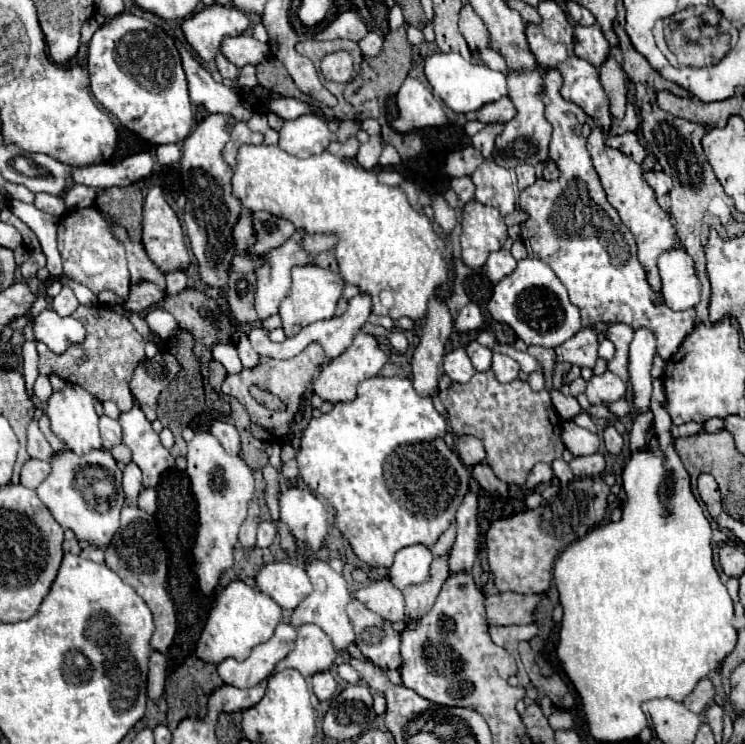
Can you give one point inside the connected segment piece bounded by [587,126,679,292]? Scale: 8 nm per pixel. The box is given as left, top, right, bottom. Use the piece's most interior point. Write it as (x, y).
(622, 179)

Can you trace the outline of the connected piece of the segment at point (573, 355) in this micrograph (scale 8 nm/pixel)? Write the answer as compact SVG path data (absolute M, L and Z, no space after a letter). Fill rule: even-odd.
M587 326L583 330L579 330L573 338L569 338L569 342L561 344L559 348L555 348L559 362L569 362L569 364L577 364L577 366L589 366L593 368L595 360L597 360L597 348L599 348L599 340L597 340L597 330L595 326Z

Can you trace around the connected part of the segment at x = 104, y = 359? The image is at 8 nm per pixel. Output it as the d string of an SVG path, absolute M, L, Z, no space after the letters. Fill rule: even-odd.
M103 304L79 306L71 316L85 326L85 330L87 330L85 340L69 346L65 350L65 354L55 354L43 342L37 342L39 374L47 376L49 372L55 372L65 382L85 386L85 390L89 390L101 402L111 400L119 406L121 412L129 412L135 404L135 400L129 392L129 380L131 380L135 366L145 358L143 336L133 328L133 324L127 318L119 316L117 312L109 310Z

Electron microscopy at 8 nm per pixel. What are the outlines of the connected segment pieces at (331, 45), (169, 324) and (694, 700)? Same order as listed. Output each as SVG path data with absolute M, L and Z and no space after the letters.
M305 40L297 44L297 50L311 60L321 60L327 52L337 50L347 50L351 52L351 56L363 56L359 44L353 40Z
M155 308L155 310L151 310L151 312L145 316L145 320L147 320L151 332L157 334L157 336L161 336L163 340L169 340L169 338L175 336L175 332L177 332L177 322L175 322L175 318L173 318L167 310Z
M703 678L703 680L695 686L695 690L683 700L683 704L685 704L689 710L693 710L695 714L699 714L699 712L703 712L703 710L713 702L713 696L715 696L715 688L713 688L711 680L709 680L709 678Z

